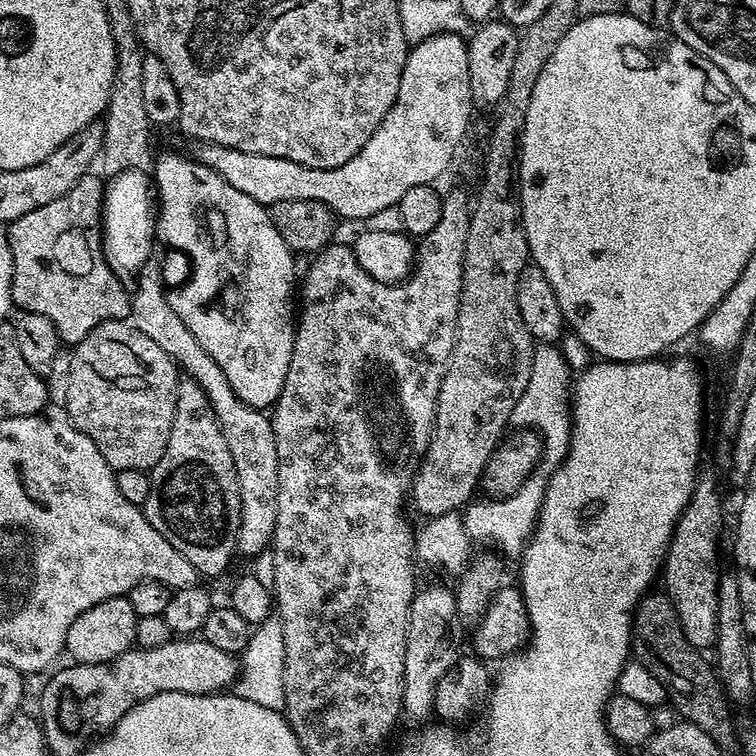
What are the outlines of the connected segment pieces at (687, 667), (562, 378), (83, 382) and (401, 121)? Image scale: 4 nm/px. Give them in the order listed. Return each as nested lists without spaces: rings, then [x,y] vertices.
[[[660,590],[649,591],[647,596],[643,596],[639,606],[632,613],[632,647],[631,655],[635,663],[643,668],[649,676],[652,675],[662,687],[668,691],[668,700],[676,707],[676,712],[681,721],[698,726],[698,730],[703,730],[705,734],[710,734],[719,748],[731,749],[731,744],[735,745],[738,740],[738,726],[732,722],[733,709],[730,701],[724,694],[724,687],[720,684],[719,675],[711,663],[703,660],[701,649],[690,646],[686,642],[686,634],[682,634],[682,622],[678,622],[678,610],[670,602],[670,598]]]
[[[540,344],[536,348],[530,366],[530,382],[526,382],[526,390],[522,390],[522,398],[518,398],[518,406],[514,406],[510,421],[513,429],[531,429],[543,441],[542,463],[538,470],[532,472],[516,492],[499,498],[486,498],[488,500],[480,500],[477,504],[469,503],[462,512],[469,541],[481,540],[484,544],[493,544],[497,548],[493,549],[500,554],[523,553],[528,537],[535,530],[536,520],[540,516],[548,477],[568,455],[568,443],[572,440],[570,385],[574,380],[574,372],[568,369],[568,360],[558,349],[559,347],[551,344]]]
[[[107,320],[82,338],[72,349],[72,361],[68,364],[68,385],[64,388],[63,407],[67,408],[74,426],[98,446],[102,458],[116,472],[142,470],[148,472],[162,458],[170,442],[170,430],[174,426],[174,410],[178,402],[178,386],[182,376],[175,360],[123,320]]]
[[[443,32],[431,36],[421,44],[411,45],[406,66],[402,70],[402,82],[398,82],[398,98],[394,98],[394,106],[382,118],[378,130],[370,134],[366,146],[350,158],[350,162],[342,162],[342,166],[333,168],[311,168],[298,162],[290,162],[286,158],[270,158],[266,154],[246,154],[246,150],[234,150],[230,146],[218,146],[203,142],[195,145],[195,159],[205,164],[214,174],[218,174],[234,190],[242,190],[246,198],[254,198],[254,202],[265,206],[274,202],[294,202],[295,200],[313,200],[330,206],[337,217],[348,220],[368,221],[378,210],[397,207],[406,194],[406,190],[423,184],[435,185],[436,179],[447,170],[468,132],[468,123],[472,120],[474,101],[470,90],[470,62],[468,46],[463,36],[452,32]]]

